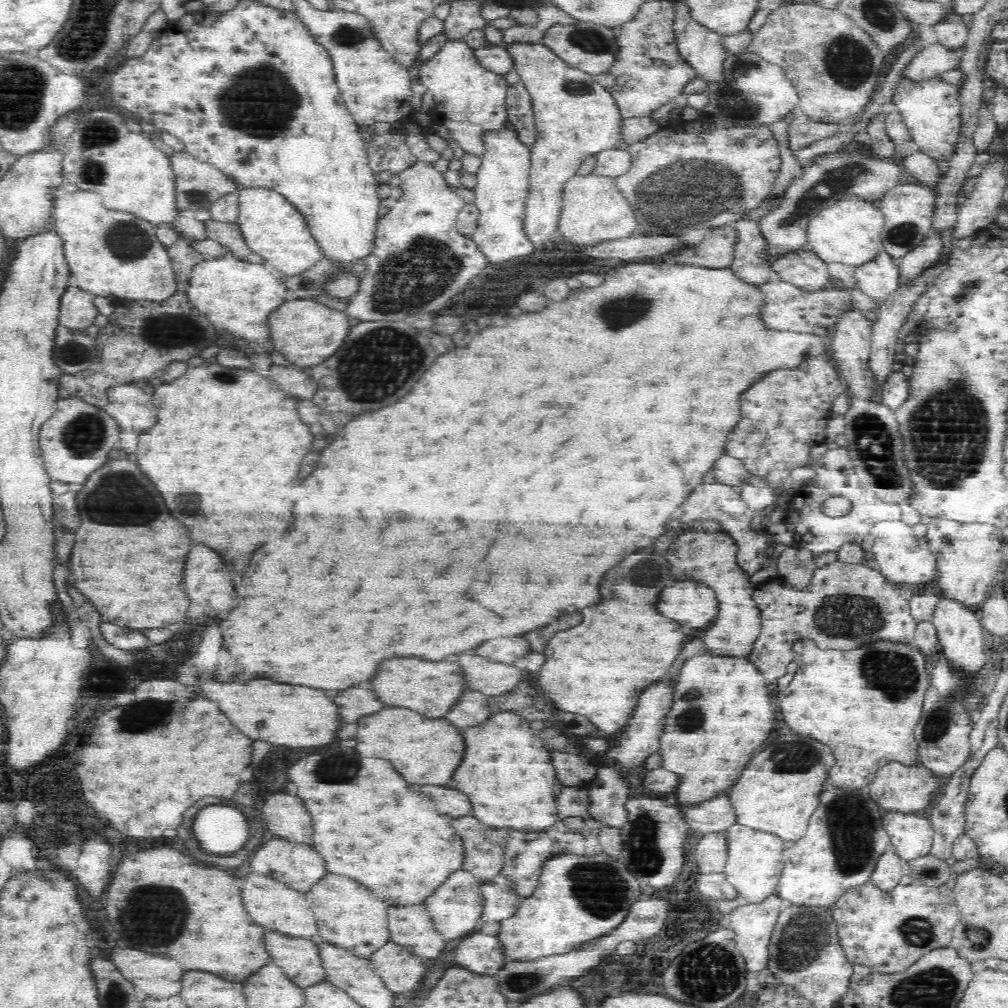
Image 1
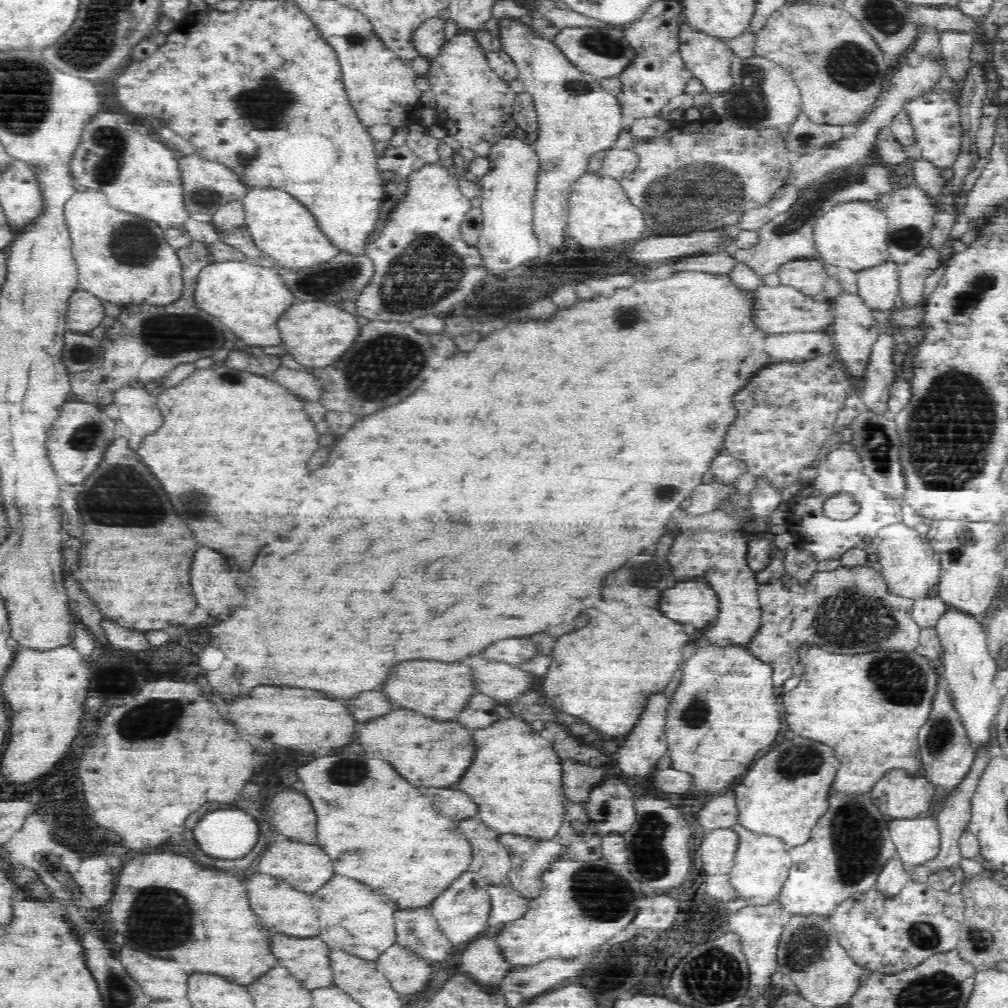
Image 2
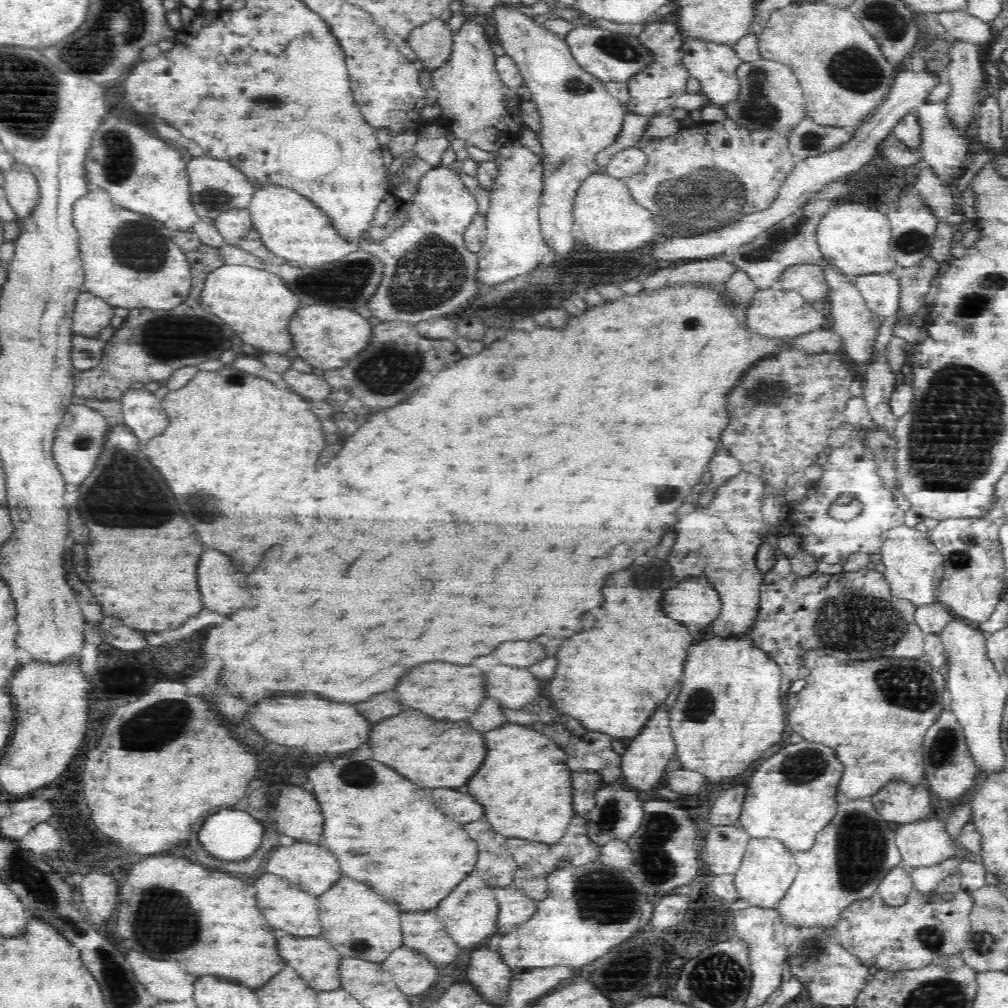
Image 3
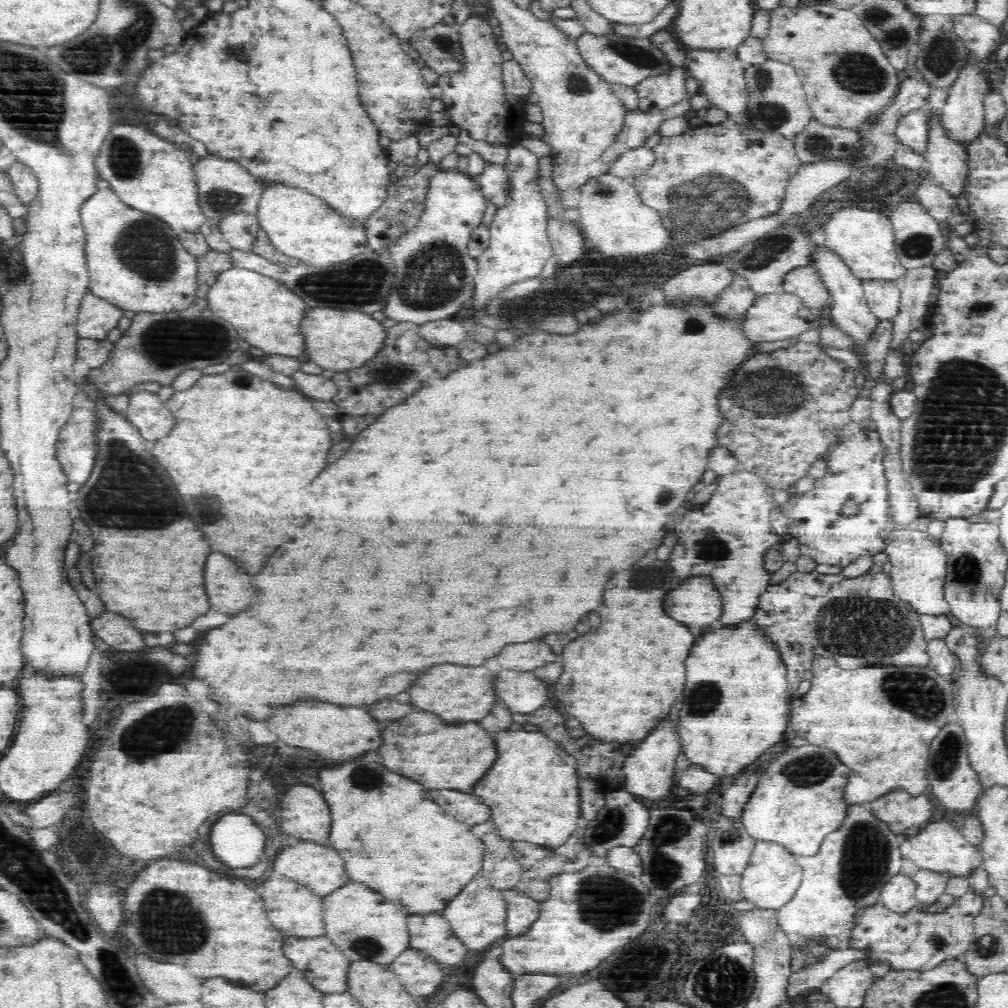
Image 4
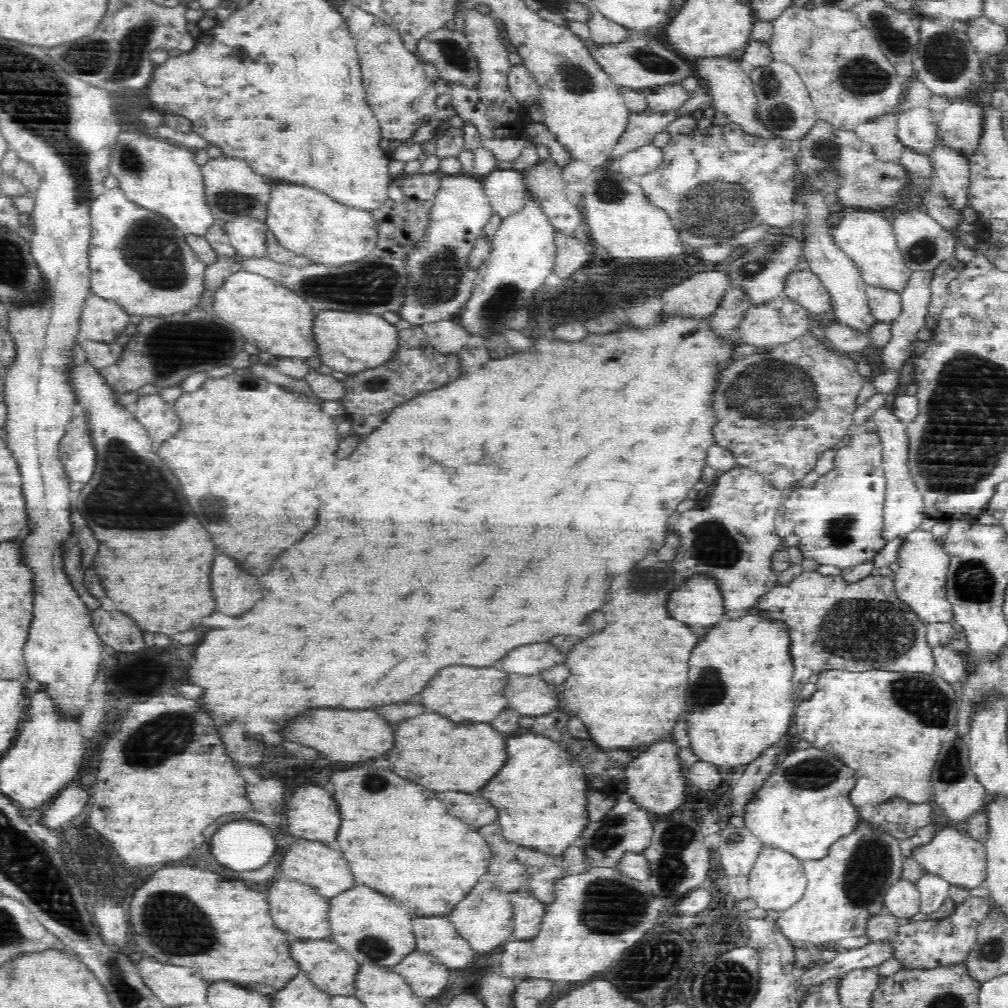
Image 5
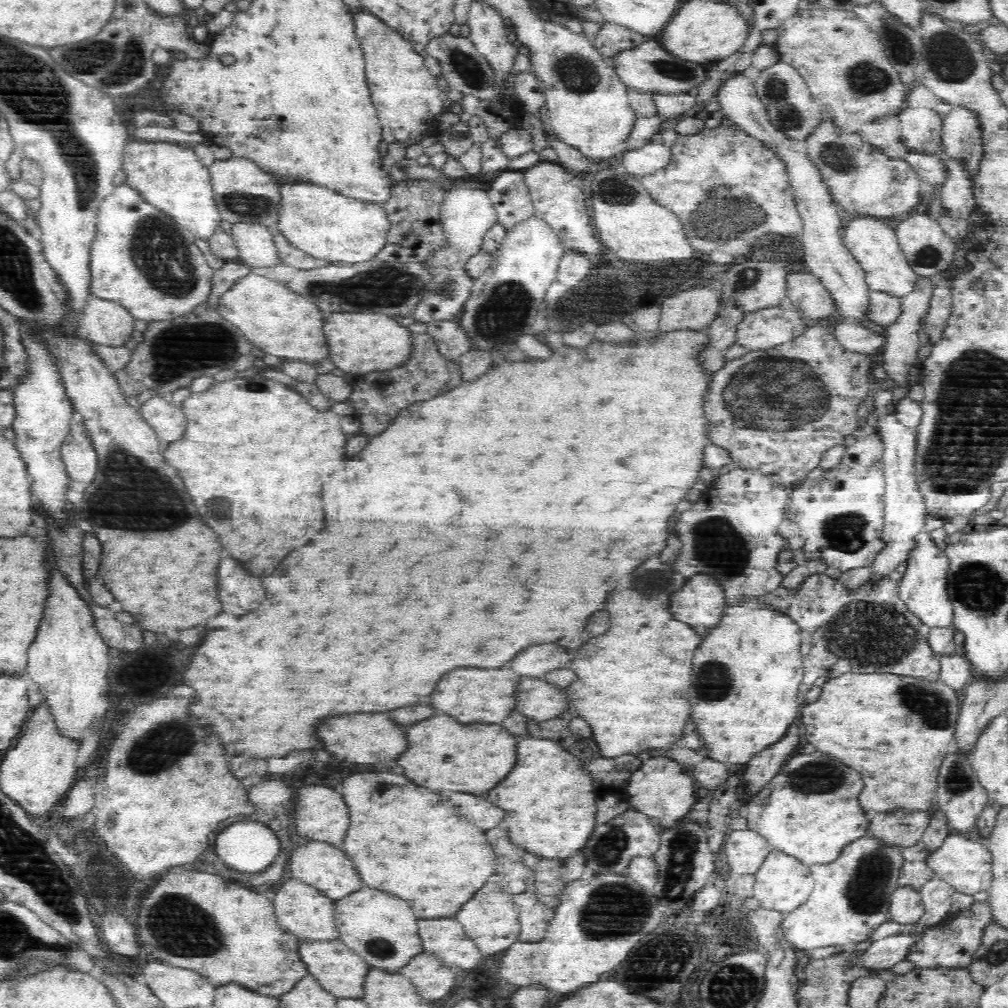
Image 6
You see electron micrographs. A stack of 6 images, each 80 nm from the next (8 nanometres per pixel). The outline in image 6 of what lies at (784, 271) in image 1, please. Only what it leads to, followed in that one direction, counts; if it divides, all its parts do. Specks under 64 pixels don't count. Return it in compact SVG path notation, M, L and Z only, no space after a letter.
M791 272L786 282L787 302L810 320L833 318L837 309L822 282L812 273Z

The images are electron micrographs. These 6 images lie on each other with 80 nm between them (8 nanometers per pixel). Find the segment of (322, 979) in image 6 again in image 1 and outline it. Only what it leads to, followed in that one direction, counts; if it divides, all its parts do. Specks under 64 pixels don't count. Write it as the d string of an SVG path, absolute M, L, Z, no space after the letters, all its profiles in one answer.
M264 932L264 948L274 964L300 988L326 979L315 948L315 939L282 936L278 932Z

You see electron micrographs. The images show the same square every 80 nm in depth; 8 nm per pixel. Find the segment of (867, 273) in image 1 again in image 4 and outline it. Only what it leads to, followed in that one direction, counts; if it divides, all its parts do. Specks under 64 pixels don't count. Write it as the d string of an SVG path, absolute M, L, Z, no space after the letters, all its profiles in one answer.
M861 280L870 313L879 320L892 320L899 312L899 280Z

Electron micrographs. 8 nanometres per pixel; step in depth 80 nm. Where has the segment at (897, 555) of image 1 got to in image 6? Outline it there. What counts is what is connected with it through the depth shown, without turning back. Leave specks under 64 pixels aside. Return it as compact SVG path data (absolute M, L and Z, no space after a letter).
M927 531L914 535L916 544L908 552L906 570L902 580L897 582L898 596L924 624L929 627L953 627L953 606L947 591L947 572L950 561L943 545L937 545Z

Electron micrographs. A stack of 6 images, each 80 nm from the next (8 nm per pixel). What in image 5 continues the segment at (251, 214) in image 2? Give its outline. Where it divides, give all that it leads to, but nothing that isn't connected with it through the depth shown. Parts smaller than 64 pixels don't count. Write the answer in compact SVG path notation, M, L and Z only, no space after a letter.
M274 183L265 204L263 223L275 242L288 252L306 256L310 262L333 268L370 257L375 245L375 222L371 212L336 204L321 192L290 183Z

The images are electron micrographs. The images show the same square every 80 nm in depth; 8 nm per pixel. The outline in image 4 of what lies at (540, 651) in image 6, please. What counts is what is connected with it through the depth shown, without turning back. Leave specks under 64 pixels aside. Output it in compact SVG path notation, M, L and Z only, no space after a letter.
M524 642L524 644L508 644L500 650L496 657L502 668L510 668L518 672L528 672L546 663L556 661L558 656L550 652L550 648L542 642Z

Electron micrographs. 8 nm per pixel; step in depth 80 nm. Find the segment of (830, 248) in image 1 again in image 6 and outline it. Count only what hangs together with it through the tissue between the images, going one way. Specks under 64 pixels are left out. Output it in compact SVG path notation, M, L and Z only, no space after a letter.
M856 214L841 228L840 236L842 244L862 267L869 291L886 292L891 296L902 298L910 290L914 290L918 276L910 269L910 264L899 247L895 231L884 222L883 218Z

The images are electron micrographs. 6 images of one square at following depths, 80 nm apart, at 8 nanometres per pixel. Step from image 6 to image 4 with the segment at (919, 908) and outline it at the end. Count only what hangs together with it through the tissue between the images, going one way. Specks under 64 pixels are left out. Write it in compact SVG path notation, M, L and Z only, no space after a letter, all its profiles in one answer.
M896 874L880 890L879 898L886 908L894 912L909 911L916 906L915 883L904 874Z

